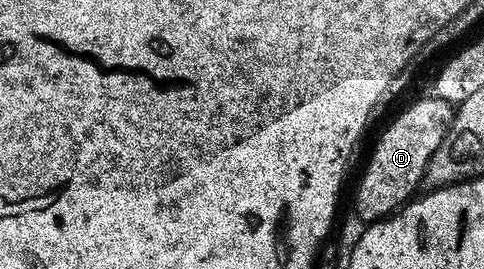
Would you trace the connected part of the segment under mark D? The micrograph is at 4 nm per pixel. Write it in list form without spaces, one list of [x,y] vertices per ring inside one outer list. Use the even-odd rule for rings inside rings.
[[[435,96],[420,98],[417,102],[410,103],[381,132],[380,139],[377,140],[376,147],[373,148],[372,155],[369,156],[368,163],[364,166],[364,175],[361,176],[360,183],[356,186],[356,214],[361,218],[361,223],[371,224],[380,221],[381,218],[388,217],[390,214],[395,214],[405,202],[409,201],[421,189],[426,164],[430,164],[430,156],[434,156],[438,144],[442,144],[442,140],[452,123],[453,113],[454,106],[451,102]]]

